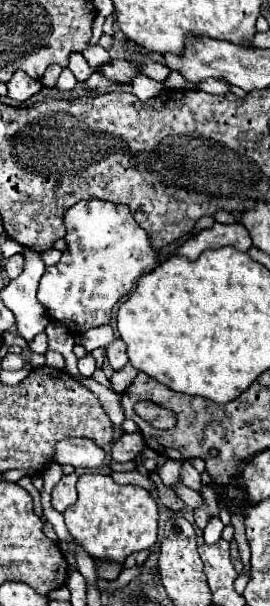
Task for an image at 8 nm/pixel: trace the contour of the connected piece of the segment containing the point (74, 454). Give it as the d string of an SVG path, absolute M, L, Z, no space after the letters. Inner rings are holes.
M66 438L56 444L54 452L54 462L74 468L100 468L104 458L104 450L96 442L90 442L90 438Z

